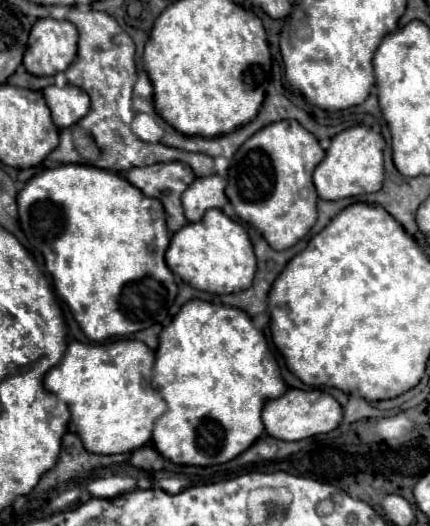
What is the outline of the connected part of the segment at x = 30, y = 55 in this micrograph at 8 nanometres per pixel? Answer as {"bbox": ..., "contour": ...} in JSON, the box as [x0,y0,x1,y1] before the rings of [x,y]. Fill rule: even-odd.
{"bbox":[23,18,77,76],"contour":[[[41,18],[29,32],[23,66],[35,76],[53,76],[63,72],[75,54],[77,28],[67,20]]]}

